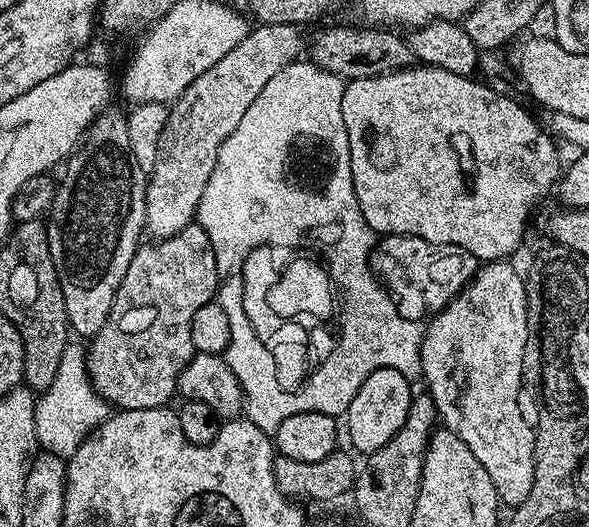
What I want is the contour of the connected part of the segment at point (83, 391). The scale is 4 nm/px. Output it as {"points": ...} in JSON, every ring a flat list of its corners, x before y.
{"points":[[79,341,68,342,64,352,61,353,56,377,53,378,52,384,43,389,35,400,35,431,38,446,42,450,61,457,64,461,70,459,73,452,87,440,87,436,107,420,109,414,109,405,96,393,91,384,91,378,87,372,87,353,84,344,75,342]]}

